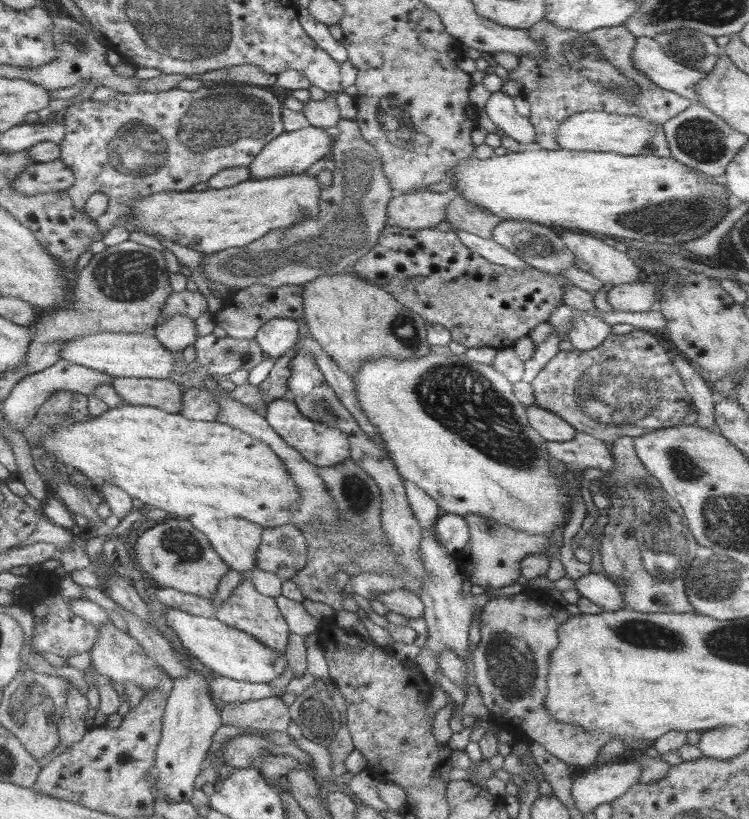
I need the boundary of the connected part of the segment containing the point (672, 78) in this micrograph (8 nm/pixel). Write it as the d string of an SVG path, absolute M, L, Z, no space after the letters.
M642 36L636 39L636 45L632 49L632 62L634 70L647 76L652 83L690 99L694 105L699 104L696 87L707 74L669 58L655 38Z

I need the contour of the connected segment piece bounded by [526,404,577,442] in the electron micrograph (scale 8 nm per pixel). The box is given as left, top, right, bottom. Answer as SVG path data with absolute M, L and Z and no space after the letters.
M536 404L526 407L526 414L529 423L545 441L568 442L576 434L577 430L563 418Z

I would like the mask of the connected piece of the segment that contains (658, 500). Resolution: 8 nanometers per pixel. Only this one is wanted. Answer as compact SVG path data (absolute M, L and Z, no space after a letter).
M621 436L620 438L617 438L613 443L612 443L613 447L611 448L611 456L613 457L614 460L614 468L612 468L610 471L606 471L606 476L603 479L600 479L601 481L601 491L600 494L608 494L608 496L612 497L612 499L614 499L614 506L610 507L608 510L606 510L606 514L609 515L609 524L606 524L606 528L605 528L605 537L602 540L602 546L600 548L600 552L601 552L601 557L602 557L602 564L603 564L603 568L604 568L604 572L607 574L606 576L612 576L610 578L610 580L614 581L616 584L616 580L625 580L626 583L622 584L622 587L620 588L618 586L619 589L621 589L622 591L622 600L624 600L624 604L625 604L625 608L626 609L631 609L637 612L642 612L642 613L658 613L658 612L662 612L662 613L688 613L688 614L696 614L696 610L694 610L694 608L689 605L689 601L688 598L686 598L686 594L685 594L685 582L684 582L684 576L685 573L687 572L688 567L691 566L691 561L695 559L695 552L696 549L698 549L700 546L695 542L694 536L691 535L691 531L690 528L688 528L688 524L685 522L685 518L682 514L682 510L681 507L679 506L678 502L676 500L674 500L674 498L671 498L668 494L666 494L666 492L662 489L662 486L660 484L660 482L658 482L658 480L656 480L656 478L654 478L654 476L652 476L652 474L650 474L650 472L646 471L646 468L644 468L644 465L642 465L642 462L640 462L639 460L639 456L636 454L635 448L634 448L634 438L631 436Z

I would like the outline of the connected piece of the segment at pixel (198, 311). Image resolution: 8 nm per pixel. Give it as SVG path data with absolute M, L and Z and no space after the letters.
M188 289L182 292L173 291L161 308L161 313L155 322L154 329L156 329L156 326L161 324L163 320L167 320L167 318L171 316L183 314L184 316L189 316L192 320L196 320L206 311L206 299L200 291L192 292L188 291Z

